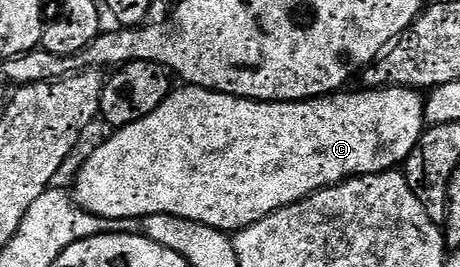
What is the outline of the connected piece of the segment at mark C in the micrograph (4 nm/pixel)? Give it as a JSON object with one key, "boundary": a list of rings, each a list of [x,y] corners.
{"boundary":[[[180,86],[167,96],[154,110],[154,114],[146,114],[138,122],[125,128],[117,128],[105,144],[100,144],[88,156],[88,161],[80,168],[76,176],[76,192],[74,199],[80,207],[90,214],[100,216],[104,220],[118,220],[121,222],[139,222],[143,216],[154,214],[170,214],[178,218],[186,218],[194,222],[202,222],[206,226],[214,226],[218,230],[232,234],[241,228],[258,223],[262,218],[274,214],[283,208],[289,208],[323,188],[333,188],[343,180],[351,180],[354,176],[369,176],[375,172],[387,172],[403,165],[408,155],[416,149],[420,138],[424,134],[426,121],[424,107],[426,100],[415,88],[370,88],[360,92],[341,90],[331,96],[318,96],[315,100],[243,100],[240,96],[231,96],[225,92],[213,92],[210,88],[195,86]]]}

